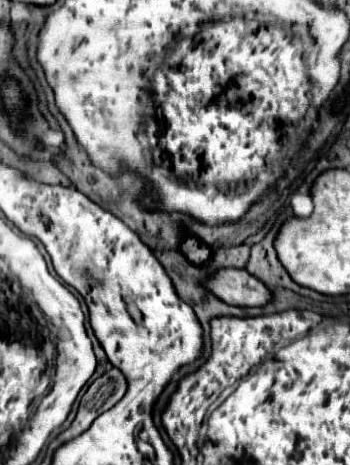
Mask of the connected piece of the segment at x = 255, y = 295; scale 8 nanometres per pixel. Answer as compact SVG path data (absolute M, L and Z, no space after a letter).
M245 269L217 271L209 279L207 289L211 289L225 303L239 307L263 307L273 299L271 289L263 285L263 281L249 275Z

